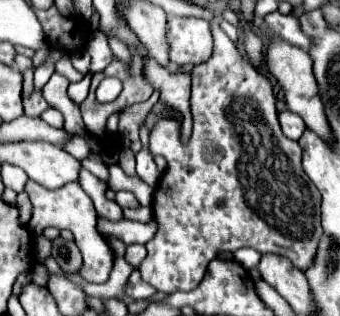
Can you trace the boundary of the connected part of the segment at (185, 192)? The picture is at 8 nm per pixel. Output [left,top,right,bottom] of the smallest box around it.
[139,21,321,293]

